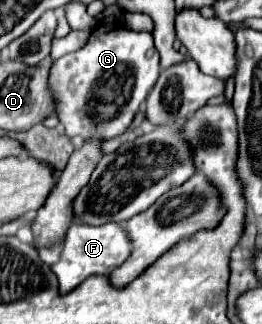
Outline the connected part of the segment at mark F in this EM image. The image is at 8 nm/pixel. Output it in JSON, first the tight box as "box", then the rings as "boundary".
{"box":[51,223,129,295],"boundary":[[[107,223],[99,227],[71,225],[63,243],[63,251],[57,263],[51,265],[51,271],[59,279],[59,291],[65,295],[73,291],[79,283],[83,283],[89,275],[111,275],[129,255],[129,239],[125,229],[117,223]]]}

